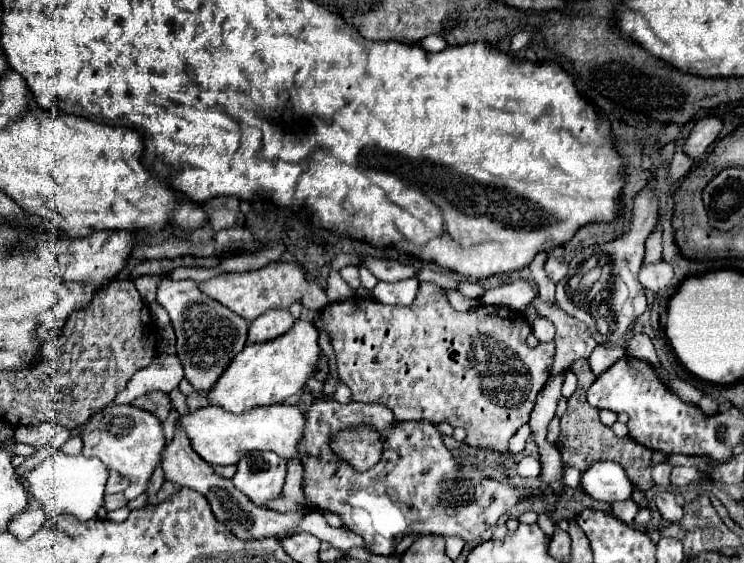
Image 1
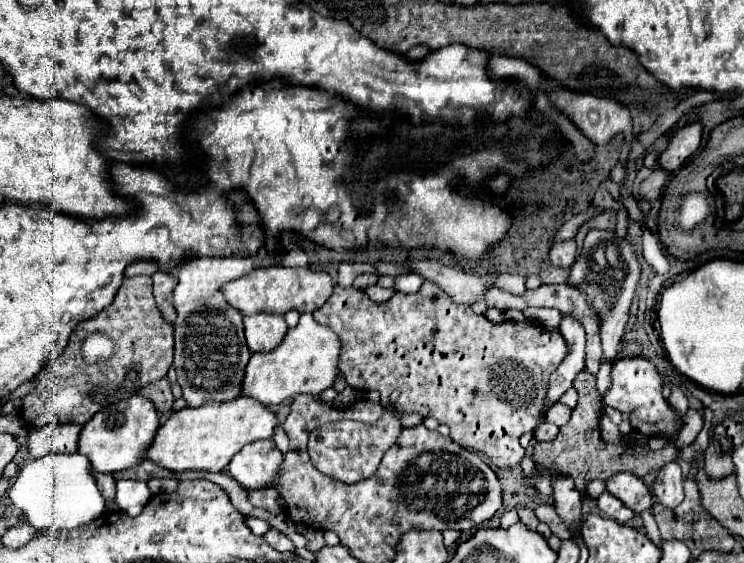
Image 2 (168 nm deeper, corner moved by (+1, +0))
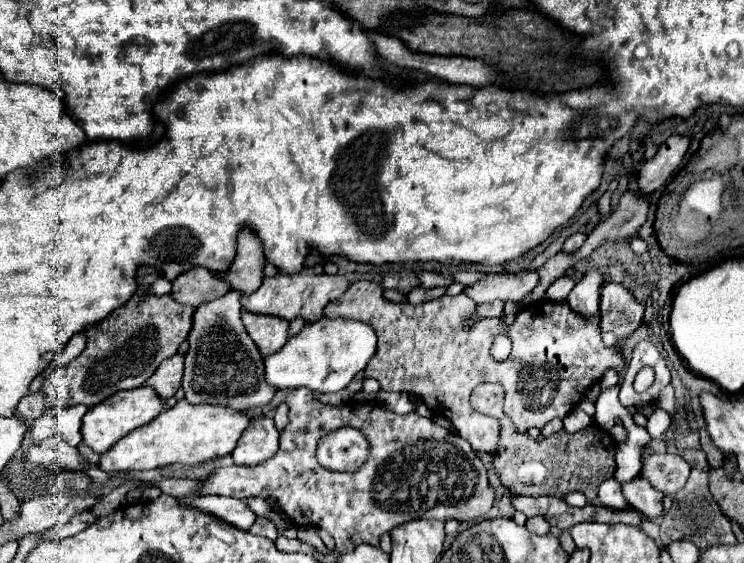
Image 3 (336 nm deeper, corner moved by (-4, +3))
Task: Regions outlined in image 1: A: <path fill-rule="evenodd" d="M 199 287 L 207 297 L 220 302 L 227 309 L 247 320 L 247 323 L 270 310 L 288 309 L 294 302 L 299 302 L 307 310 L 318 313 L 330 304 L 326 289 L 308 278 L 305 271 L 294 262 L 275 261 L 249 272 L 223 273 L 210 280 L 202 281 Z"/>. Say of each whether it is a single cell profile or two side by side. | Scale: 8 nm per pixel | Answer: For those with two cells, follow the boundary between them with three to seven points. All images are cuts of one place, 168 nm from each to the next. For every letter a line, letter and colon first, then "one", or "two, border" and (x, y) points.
A: one

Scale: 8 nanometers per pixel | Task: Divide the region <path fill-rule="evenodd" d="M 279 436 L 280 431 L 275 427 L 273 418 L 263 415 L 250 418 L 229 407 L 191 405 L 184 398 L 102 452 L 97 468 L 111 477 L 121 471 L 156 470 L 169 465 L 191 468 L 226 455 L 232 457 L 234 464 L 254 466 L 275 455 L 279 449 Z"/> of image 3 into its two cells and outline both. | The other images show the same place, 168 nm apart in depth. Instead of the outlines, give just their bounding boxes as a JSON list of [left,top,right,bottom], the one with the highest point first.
[[97,398,249,477],[230,415,280,466]]

